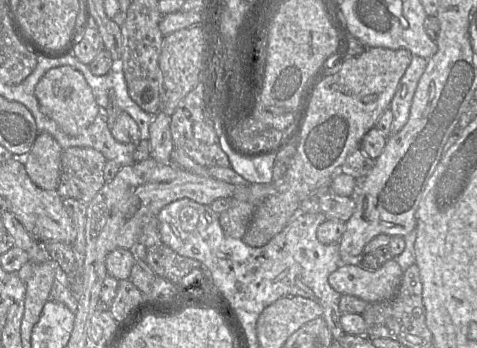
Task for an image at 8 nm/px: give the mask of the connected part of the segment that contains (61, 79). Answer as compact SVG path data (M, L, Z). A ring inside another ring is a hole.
M68 65L49 69L37 83L35 95L43 114L52 119L63 132L71 136L81 134L101 111L83 74Z

